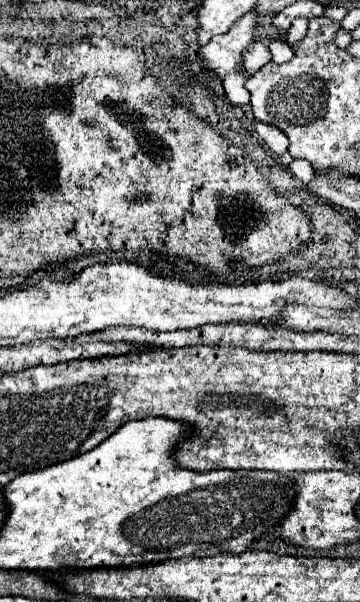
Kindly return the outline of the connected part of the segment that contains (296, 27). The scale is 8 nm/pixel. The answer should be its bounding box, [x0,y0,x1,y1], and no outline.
[288,17,308,45]

